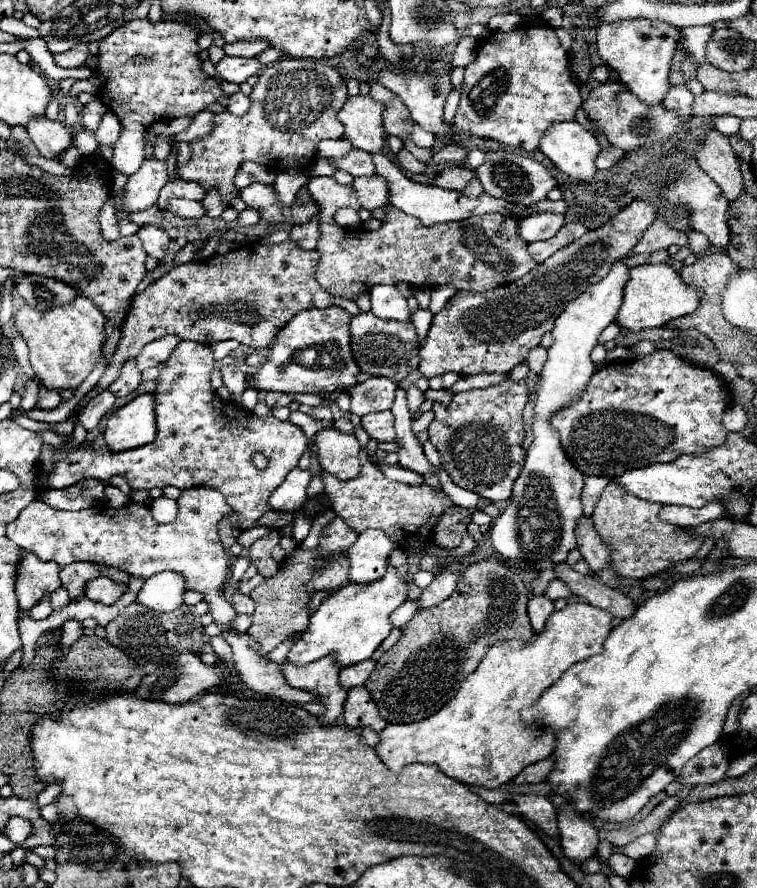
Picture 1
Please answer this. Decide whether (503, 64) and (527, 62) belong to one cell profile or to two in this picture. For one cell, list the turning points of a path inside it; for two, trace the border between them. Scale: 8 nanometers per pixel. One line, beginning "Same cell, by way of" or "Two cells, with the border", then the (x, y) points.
Same cell, by way of (514, 55)

